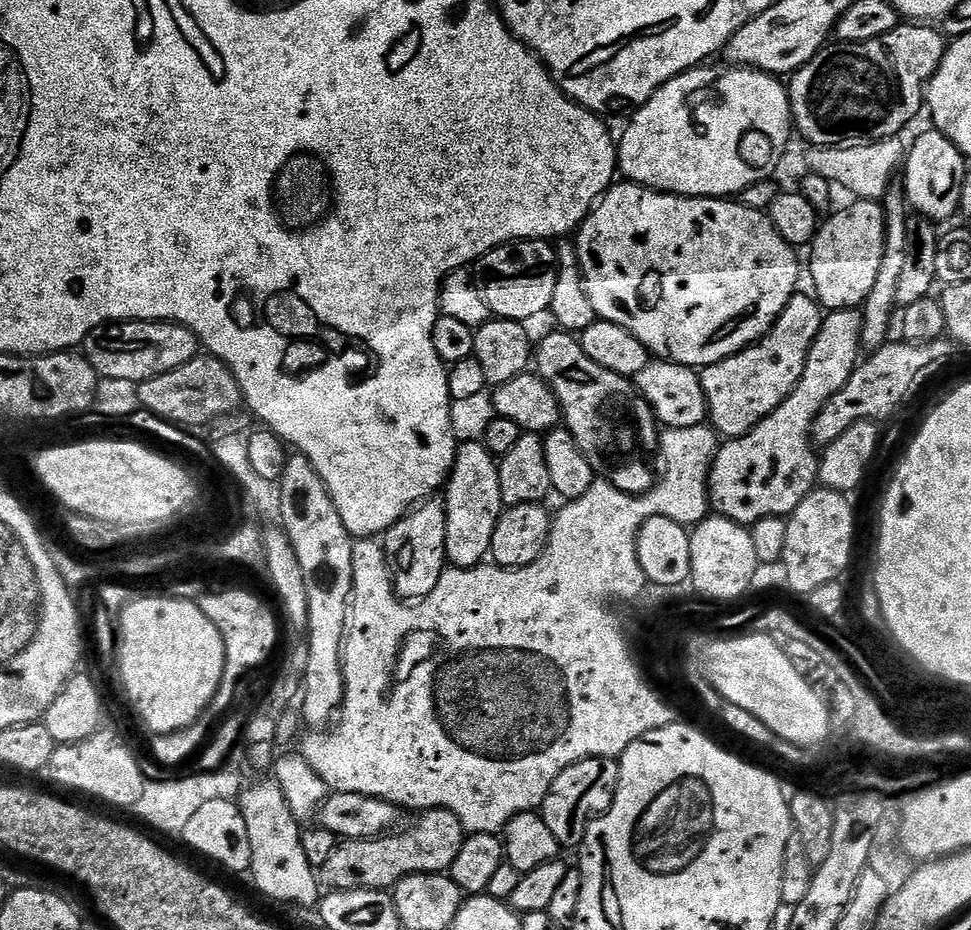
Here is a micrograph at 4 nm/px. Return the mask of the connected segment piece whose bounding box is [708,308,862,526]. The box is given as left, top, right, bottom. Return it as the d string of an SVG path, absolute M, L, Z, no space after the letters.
M838 308L829 311L827 315L820 321L820 329L818 334L814 338L814 342L810 346L810 354L806 358L806 366L804 367L804 373L802 378L798 382L798 386L794 386L794 390L784 401L777 406L772 413L766 418L762 418L762 422L755 424L749 432L742 434L741 436L734 436L725 439L723 443L716 449L716 457L712 460L712 469L708 471L708 498L710 501L710 508L715 515L725 516L730 518L734 522L745 526L751 526L756 524L762 518L770 518L771 516L783 516L788 515L794 511L798 506L798 502L802 502L802 498L806 498L814 491L818 484L818 477L820 474L820 462L818 459L817 449L812 443L812 427L814 426L814 418L818 418L818 410L822 410L822 406L826 406L826 402L830 402L830 398L834 394L838 394L838 390L842 390L842 386L846 386L848 379L852 377L852 372L858 367L862 360L862 349L860 346L860 339L862 338L862 318L860 312L854 308Z

